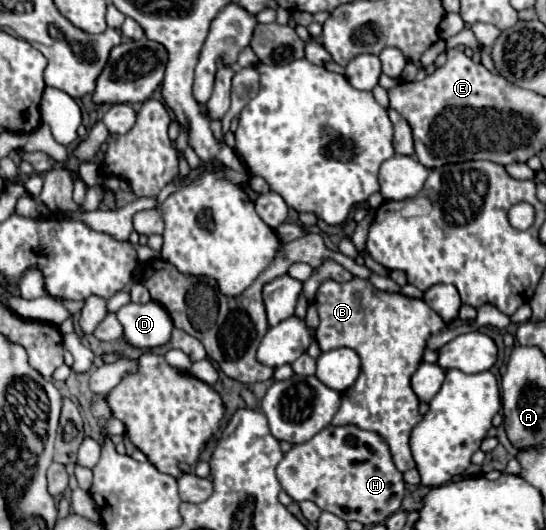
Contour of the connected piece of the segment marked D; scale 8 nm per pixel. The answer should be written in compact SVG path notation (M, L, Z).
M156 301L128 303L116 311L124 327L124 339L140 349L152 349L170 341L174 329L170 315Z

